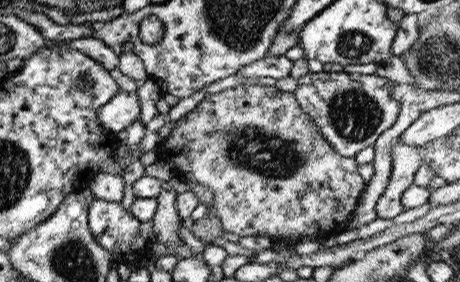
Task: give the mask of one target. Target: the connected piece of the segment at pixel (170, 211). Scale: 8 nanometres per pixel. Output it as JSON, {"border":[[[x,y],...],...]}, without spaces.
{"border":[[[168,188],[167,190],[162,190],[158,195],[159,196],[157,196],[157,202],[158,202],[157,211],[154,214],[154,218],[152,220],[153,221],[152,228],[155,234],[154,242],[158,241],[158,242],[162,242],[162,244],[166,244],[168,250],[170,250],[170,252],[172,252],[173,255],[176,255],[179,261],[185,258],[193,258],[196,255],[201,255],[201,254],[196,254],[193,250],[191,250],[189,246],[187,246],[187,244],[185,244],[185,242],[183,242],[181,238],[179,238],[178,230],[180,224],[182,224],[182,218],[179,216],[176,206],[178,194],[174,190],[172,190],[172,188]]]}

